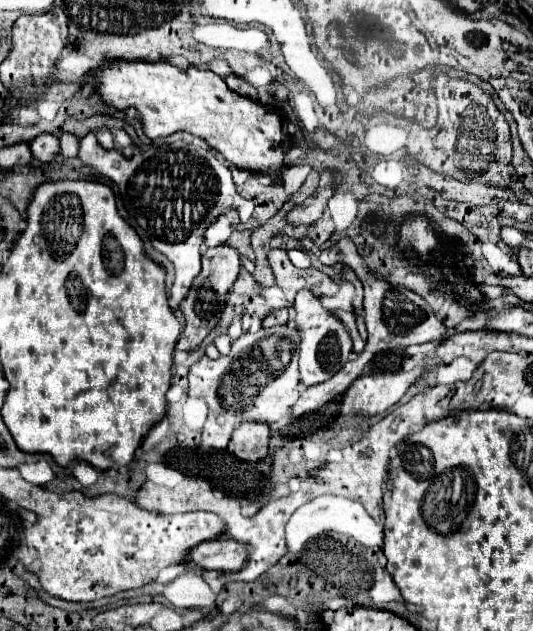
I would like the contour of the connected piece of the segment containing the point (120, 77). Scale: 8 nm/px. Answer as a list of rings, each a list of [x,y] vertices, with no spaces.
[[[116,61],[108,67],[100,67],[98,71],[92,73],[94,79],[94,91],[100,95],[100,101],[124,111],[124,109],[136,109],[146,137],[160,139],[168,137],[176,131],[188,131],[196,137],[202,137],[210,147],[222,153],[222,157],[236,165],[236,167],[248,167],[256,171],[266,171],[272,179],[278,179],[278,171],[286,169],[284,163],[284,151],[290,149],[290,137],[286,129],[282,127],[282,121],[276,113],[260,105],[258,101],[246,99],[238,95],[236,91],[228,89],[224,79],[218,77],[212,71],[202,71],[198,67],[176,67],[170,65],[168,61]]]

